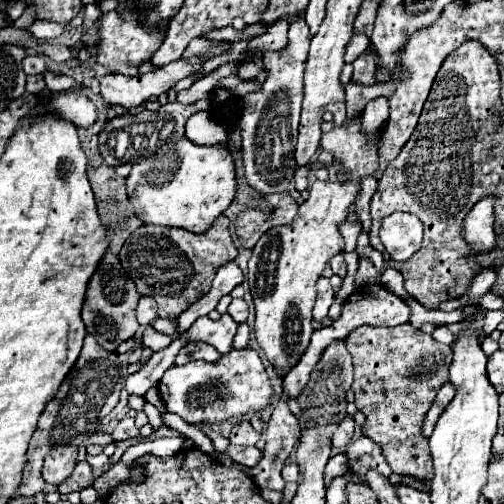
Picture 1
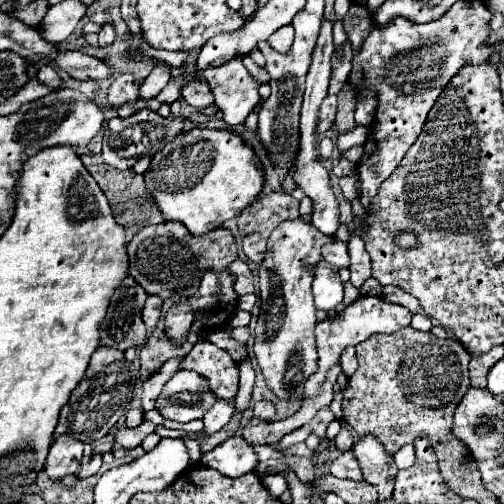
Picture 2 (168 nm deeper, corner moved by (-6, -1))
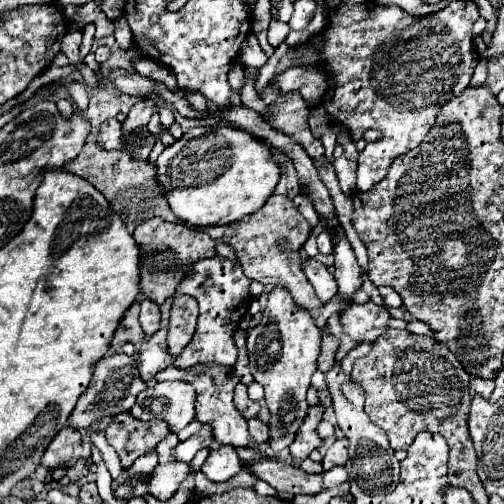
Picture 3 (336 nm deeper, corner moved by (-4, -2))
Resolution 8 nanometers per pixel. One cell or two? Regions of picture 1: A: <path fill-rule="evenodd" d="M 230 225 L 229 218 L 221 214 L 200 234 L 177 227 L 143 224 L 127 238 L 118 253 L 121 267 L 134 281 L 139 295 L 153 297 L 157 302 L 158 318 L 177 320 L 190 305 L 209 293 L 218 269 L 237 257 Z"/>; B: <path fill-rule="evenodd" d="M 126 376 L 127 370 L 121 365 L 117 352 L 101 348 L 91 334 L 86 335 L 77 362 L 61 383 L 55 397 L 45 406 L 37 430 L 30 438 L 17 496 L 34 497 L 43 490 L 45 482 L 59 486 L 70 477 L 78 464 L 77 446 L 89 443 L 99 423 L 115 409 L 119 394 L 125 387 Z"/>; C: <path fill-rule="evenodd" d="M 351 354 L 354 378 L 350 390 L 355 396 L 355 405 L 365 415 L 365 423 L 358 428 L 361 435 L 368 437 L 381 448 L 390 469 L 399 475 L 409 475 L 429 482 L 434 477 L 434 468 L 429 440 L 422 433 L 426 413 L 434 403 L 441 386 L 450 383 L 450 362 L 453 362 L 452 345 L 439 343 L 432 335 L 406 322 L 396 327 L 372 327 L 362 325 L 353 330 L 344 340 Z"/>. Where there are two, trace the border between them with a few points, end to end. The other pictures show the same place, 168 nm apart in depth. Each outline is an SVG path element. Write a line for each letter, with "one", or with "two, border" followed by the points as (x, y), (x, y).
A: one
B: two, border (76, 446), (72, 444), (55, 445), (44, 456), (41, 466), (41, 477), (45, 481)
C: one

